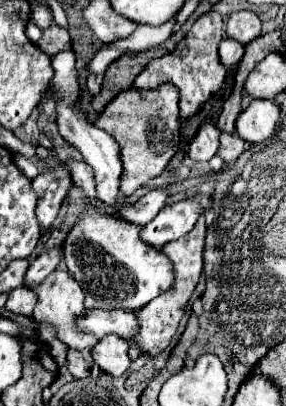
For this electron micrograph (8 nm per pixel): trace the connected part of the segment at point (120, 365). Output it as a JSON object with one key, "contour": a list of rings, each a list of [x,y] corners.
{"contour":[[[105,335],[95,345],[93,359],[101,367],[101,371],[105,371],[105,373],[109,373],[113,377],[119,377],[131,365],[131,359],[129,359],[127,351],[129,351],[129,343],[125,339],[115,337],[115,335]]]}

